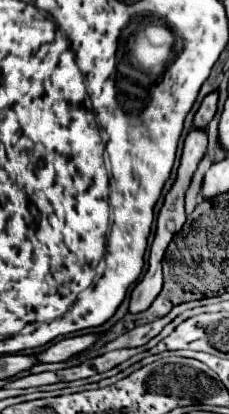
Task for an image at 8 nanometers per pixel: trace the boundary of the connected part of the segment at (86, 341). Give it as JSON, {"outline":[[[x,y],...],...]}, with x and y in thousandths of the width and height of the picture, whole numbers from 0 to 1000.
{"outline":[[[437,807],[306,812],[306,816],[279,816],[279,821],[245,826],[210,845],[175,850],[166,865],[175,865],[175,874],[279,874],[279,870],[297,870],[297,865],[314,865],[314,860],[358,855],[367,845],[384,845],[428,816],[437,816]]]}

